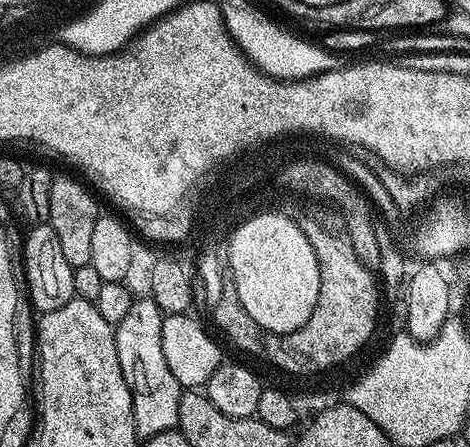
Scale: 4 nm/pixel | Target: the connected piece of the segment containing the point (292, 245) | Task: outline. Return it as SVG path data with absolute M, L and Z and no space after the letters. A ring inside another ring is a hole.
M291 215L260 216L255 221L240 227L238 239L232 240L231 274L233 282L238 288L238 295L245 306L250 318L265 333L287 334L298 330L314 314L314 306L318 302L318 286L320 285L320 271L318 258L314 254L314 246L302 235L301 229L292 223Z

